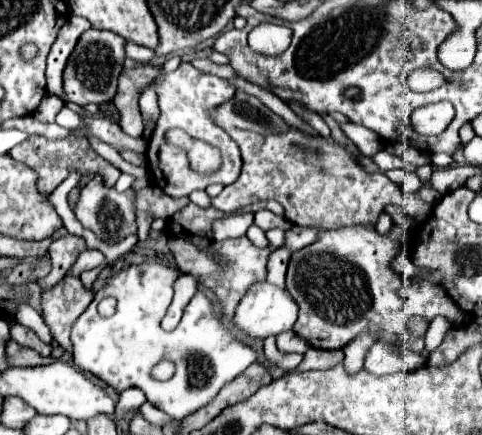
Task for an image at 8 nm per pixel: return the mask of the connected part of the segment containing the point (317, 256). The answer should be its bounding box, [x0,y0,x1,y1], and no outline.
[286,225,464,353]

